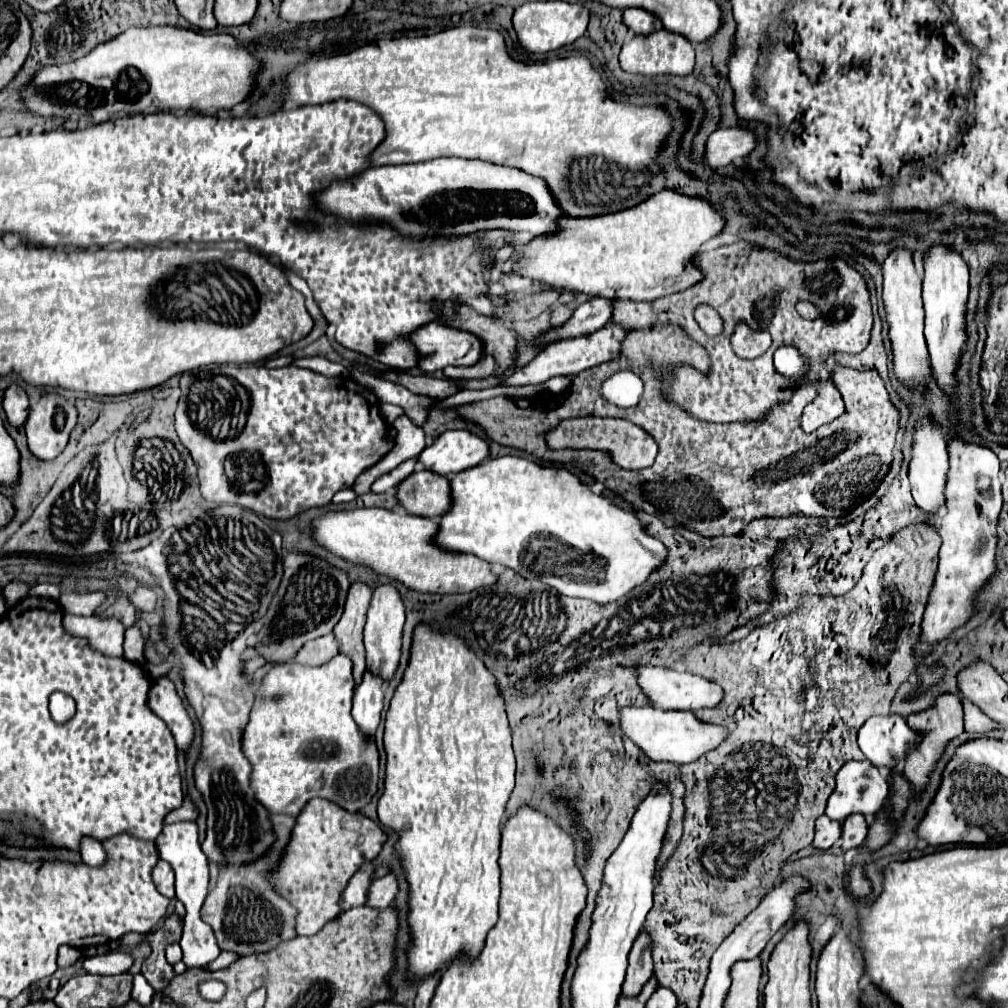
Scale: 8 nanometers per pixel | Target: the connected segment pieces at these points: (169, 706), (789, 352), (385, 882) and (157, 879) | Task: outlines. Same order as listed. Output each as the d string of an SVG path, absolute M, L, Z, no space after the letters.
M168 678L154 682L148 692L148 706L158 718L168 724L178 748L186 750L194 738L194 726L180 702L180 696L176 694L174 684Z
M780 348L778 352L774 352L774 366L780 374L790 374L790 376L798 376L800 370L804 370L802 366L806 366L802 362L802 356L798 356L798 352L794 348Z
M384 876L376 882L372 882L370 890L366 892L366 904L364 906L384 910L384 908L388 908L392 898L396 896L396 890L398 890L396 878L394 876Z
M158 860L158 864L156 864L154 870L152 870L152 880L154 880L156 888L158 888L164 896L174 898L174 872L170 870L170 864L168 864L168 862Z

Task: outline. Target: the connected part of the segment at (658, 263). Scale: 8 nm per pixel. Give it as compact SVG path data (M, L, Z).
M658 192L630 210L620 210L616 214L604 214L594 218L562 218L562 230L558 234L544 234L532 238L522 248L516 244L506 244L512 250L510 264L512 274L530 278L554 290L574 290L588 296L618 298L618 300L642 300L650 302L674 292L682 292L696 284L702 276L696 266L690 264L698 246L708 238L716 236L724 226L722 214L718 214L706 200L690 198L676 192Z

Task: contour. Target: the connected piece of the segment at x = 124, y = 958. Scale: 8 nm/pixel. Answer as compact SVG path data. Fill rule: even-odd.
M110 952L106 956L84 958L84 968L88 974L122 974L132 966L132 956L128 952Z

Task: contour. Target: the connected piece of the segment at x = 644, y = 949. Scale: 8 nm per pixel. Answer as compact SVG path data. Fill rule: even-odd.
M640 934L628 956L628 970L622 986L622 996L636 996L650 978L652 978L650 938L648 934Z

